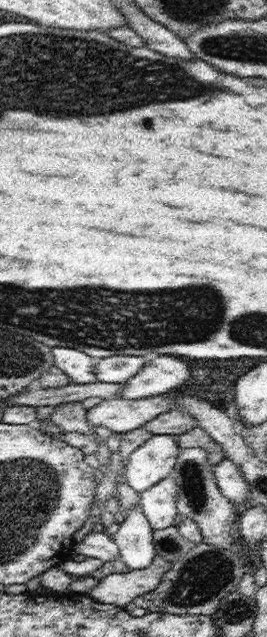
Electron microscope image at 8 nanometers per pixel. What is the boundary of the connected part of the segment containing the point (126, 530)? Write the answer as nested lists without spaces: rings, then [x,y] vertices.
[[[138,504],[125,515],[118,531],[112,538],[118,546],[119,555],[129,570],[148,567],[157,554],[153,542],[153,527]]]

